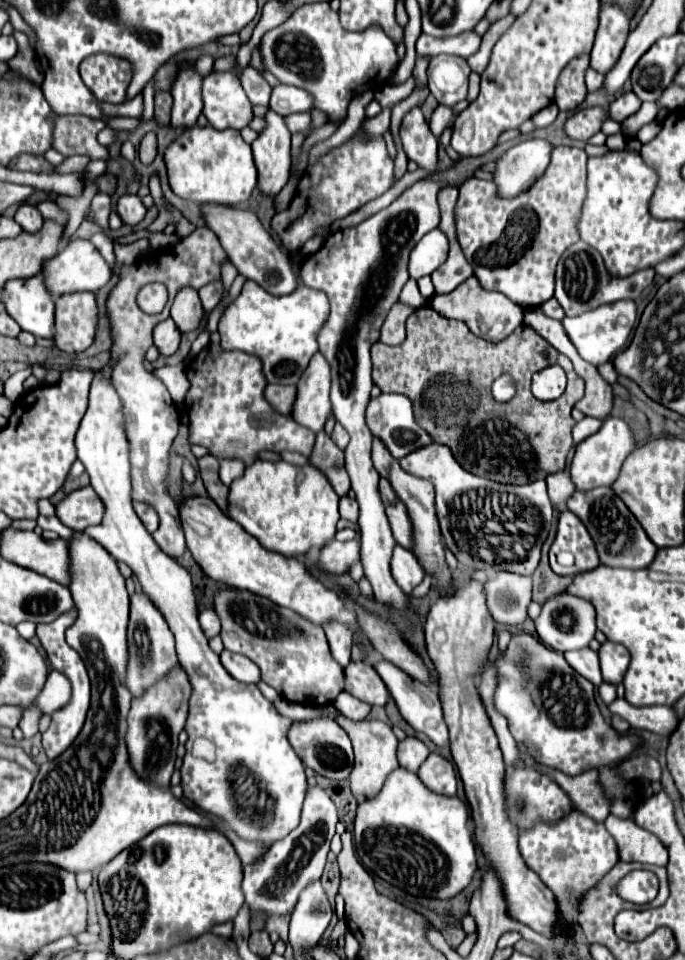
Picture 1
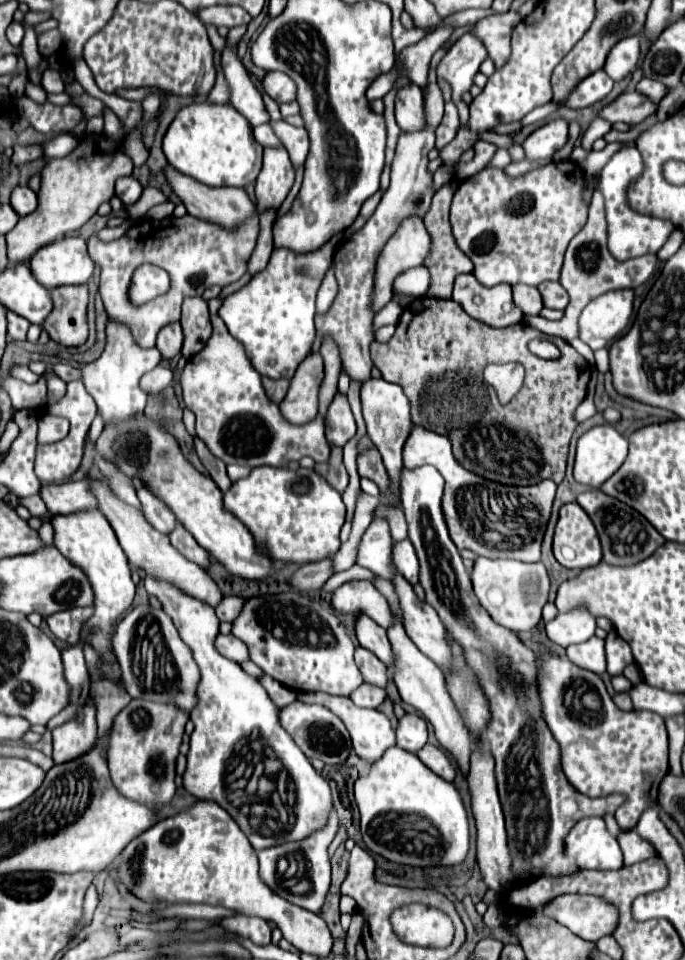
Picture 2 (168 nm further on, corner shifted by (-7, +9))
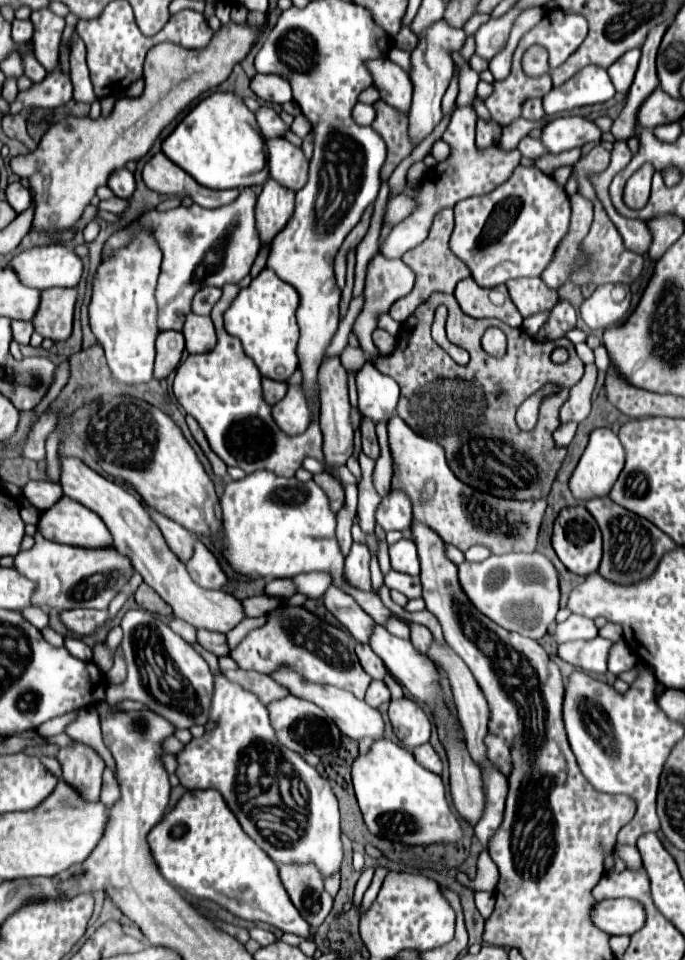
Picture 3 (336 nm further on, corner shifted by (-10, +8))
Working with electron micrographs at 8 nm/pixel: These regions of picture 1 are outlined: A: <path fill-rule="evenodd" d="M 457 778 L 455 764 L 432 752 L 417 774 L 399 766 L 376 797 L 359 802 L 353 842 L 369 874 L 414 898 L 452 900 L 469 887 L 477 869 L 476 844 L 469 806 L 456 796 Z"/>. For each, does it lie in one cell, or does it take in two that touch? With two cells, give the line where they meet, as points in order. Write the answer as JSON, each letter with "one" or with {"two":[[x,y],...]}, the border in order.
{"A":{"two":[[417,773],[419,780],[433,792],[455,796]]}}

